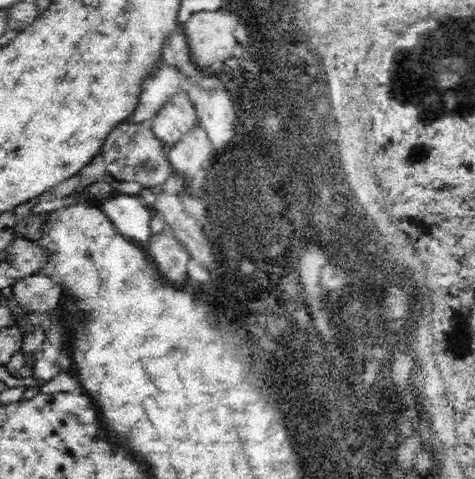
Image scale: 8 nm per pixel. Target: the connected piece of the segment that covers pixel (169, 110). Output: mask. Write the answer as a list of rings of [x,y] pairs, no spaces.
[[[178,89],[176,94],[160,106],[160,110],[152,119],[151,127],[156,136],[163,139],[165,149],[170,153],[184,133],[194,128],[198,120],[195,104],[188,91]]]

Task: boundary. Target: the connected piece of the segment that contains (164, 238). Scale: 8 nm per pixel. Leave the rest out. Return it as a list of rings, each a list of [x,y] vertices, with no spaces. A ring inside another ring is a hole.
[[[164,228],[159,235],[154,235],[150,239],[147,254],[154,260],[164,280],[168,280],[170,284],[184,284],[190,277],[188,266],[191,263],[184,250],[185,247],[178,244],[178,240],[172,236],[172,231]]]

